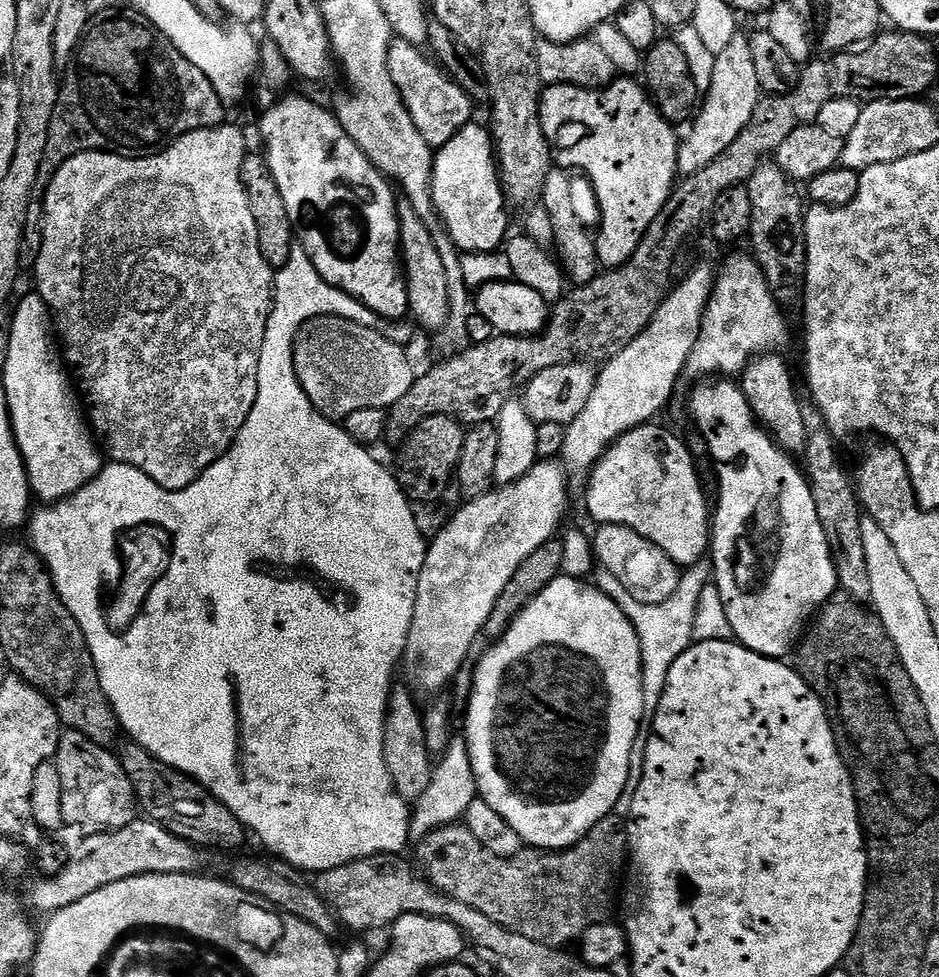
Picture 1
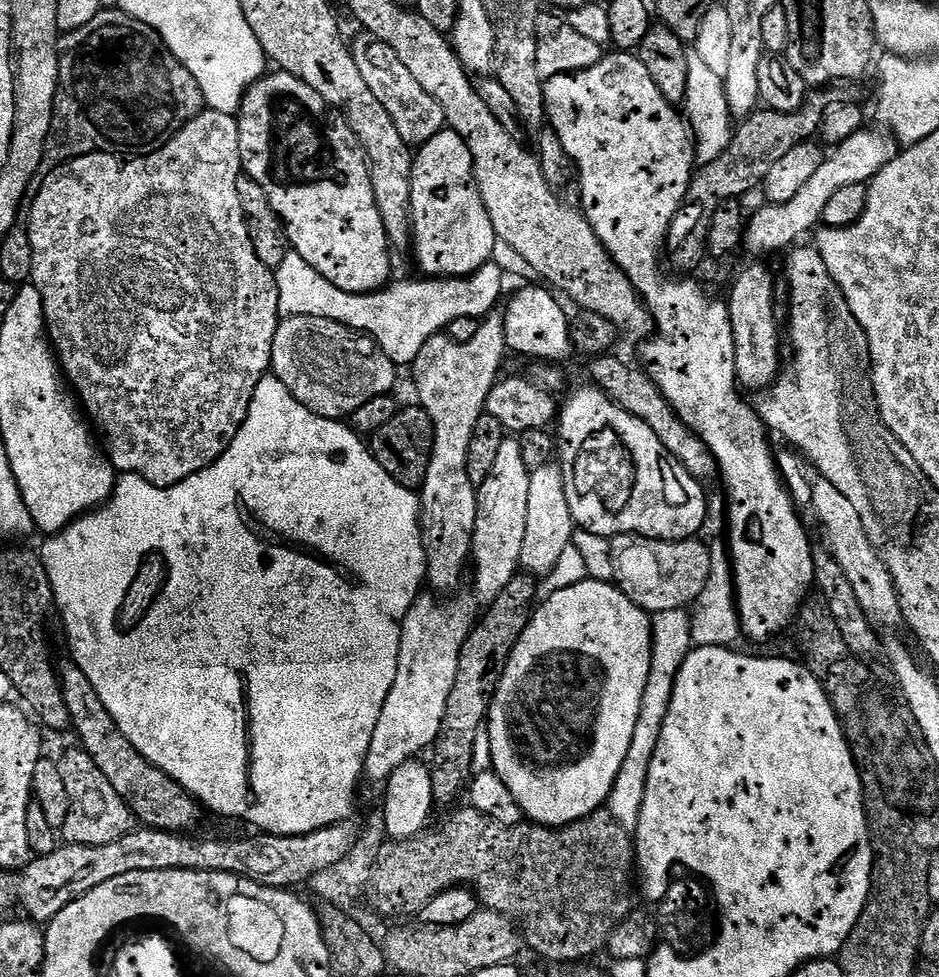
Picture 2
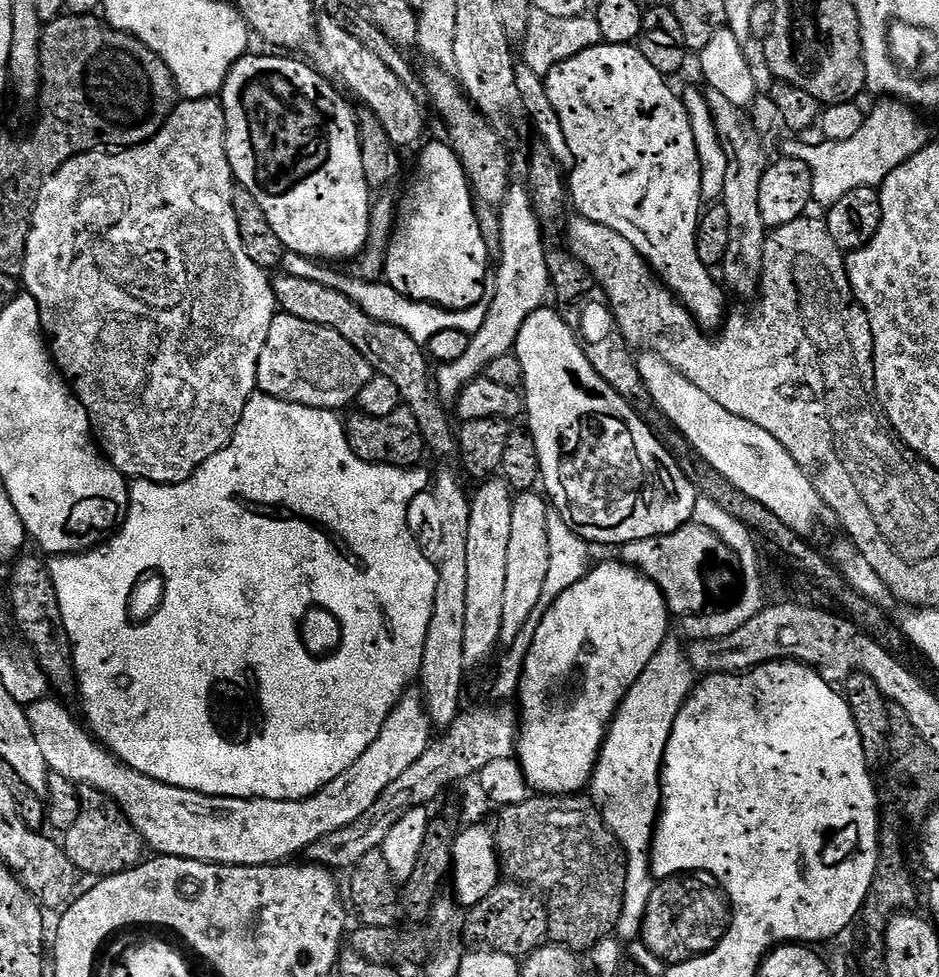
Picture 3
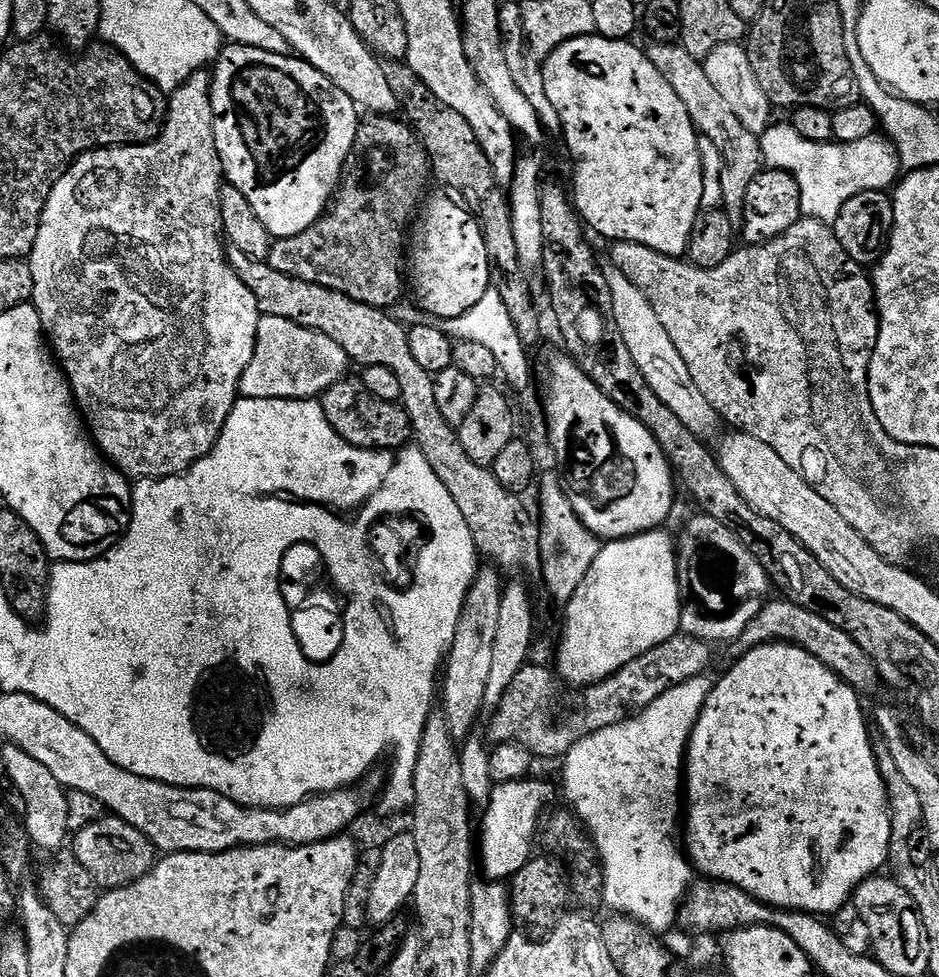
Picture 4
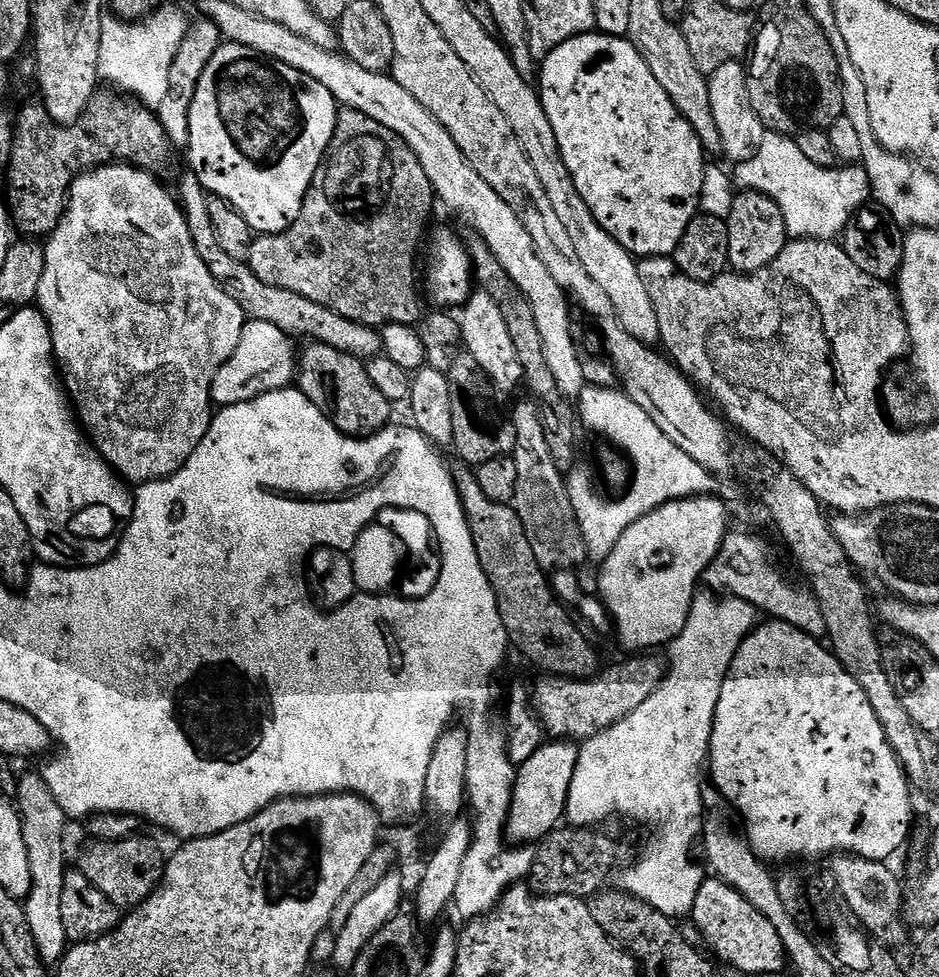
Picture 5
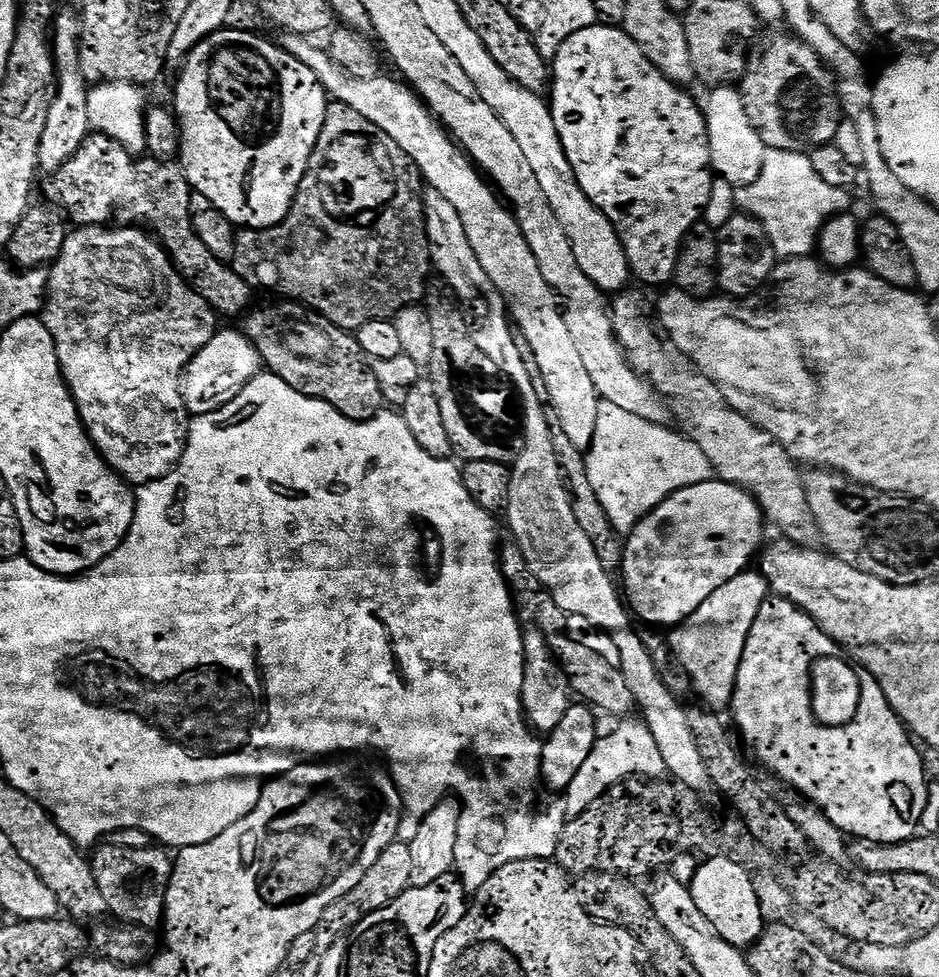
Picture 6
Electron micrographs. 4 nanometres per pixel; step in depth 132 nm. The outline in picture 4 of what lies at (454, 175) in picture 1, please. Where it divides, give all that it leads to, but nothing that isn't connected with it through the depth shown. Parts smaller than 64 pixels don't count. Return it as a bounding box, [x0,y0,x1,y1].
[410,196,494,319]

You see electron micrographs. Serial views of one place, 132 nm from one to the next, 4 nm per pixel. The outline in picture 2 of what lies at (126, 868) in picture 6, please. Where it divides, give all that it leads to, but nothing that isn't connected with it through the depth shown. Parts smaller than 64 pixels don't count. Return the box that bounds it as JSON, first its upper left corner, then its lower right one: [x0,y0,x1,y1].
[58,746,134,846]

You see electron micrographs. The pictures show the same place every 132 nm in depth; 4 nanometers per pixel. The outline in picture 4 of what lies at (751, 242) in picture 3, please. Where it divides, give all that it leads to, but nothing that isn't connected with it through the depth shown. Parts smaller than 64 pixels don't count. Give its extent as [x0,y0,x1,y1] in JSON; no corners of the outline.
[646,42,762,226]

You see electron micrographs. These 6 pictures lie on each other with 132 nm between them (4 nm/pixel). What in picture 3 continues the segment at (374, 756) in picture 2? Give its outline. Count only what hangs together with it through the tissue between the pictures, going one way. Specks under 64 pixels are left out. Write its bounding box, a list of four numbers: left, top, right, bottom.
[27,691,434,866]

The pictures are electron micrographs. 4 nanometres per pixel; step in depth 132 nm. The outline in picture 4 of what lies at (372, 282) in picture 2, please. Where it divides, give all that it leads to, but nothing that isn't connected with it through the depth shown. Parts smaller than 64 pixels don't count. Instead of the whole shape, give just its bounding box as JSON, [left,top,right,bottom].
[210,43,358,240]

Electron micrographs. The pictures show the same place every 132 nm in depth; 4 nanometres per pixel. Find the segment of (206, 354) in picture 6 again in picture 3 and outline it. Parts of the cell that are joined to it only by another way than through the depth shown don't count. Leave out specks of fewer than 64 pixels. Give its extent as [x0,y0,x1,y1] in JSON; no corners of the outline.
[256,314,373,410]

